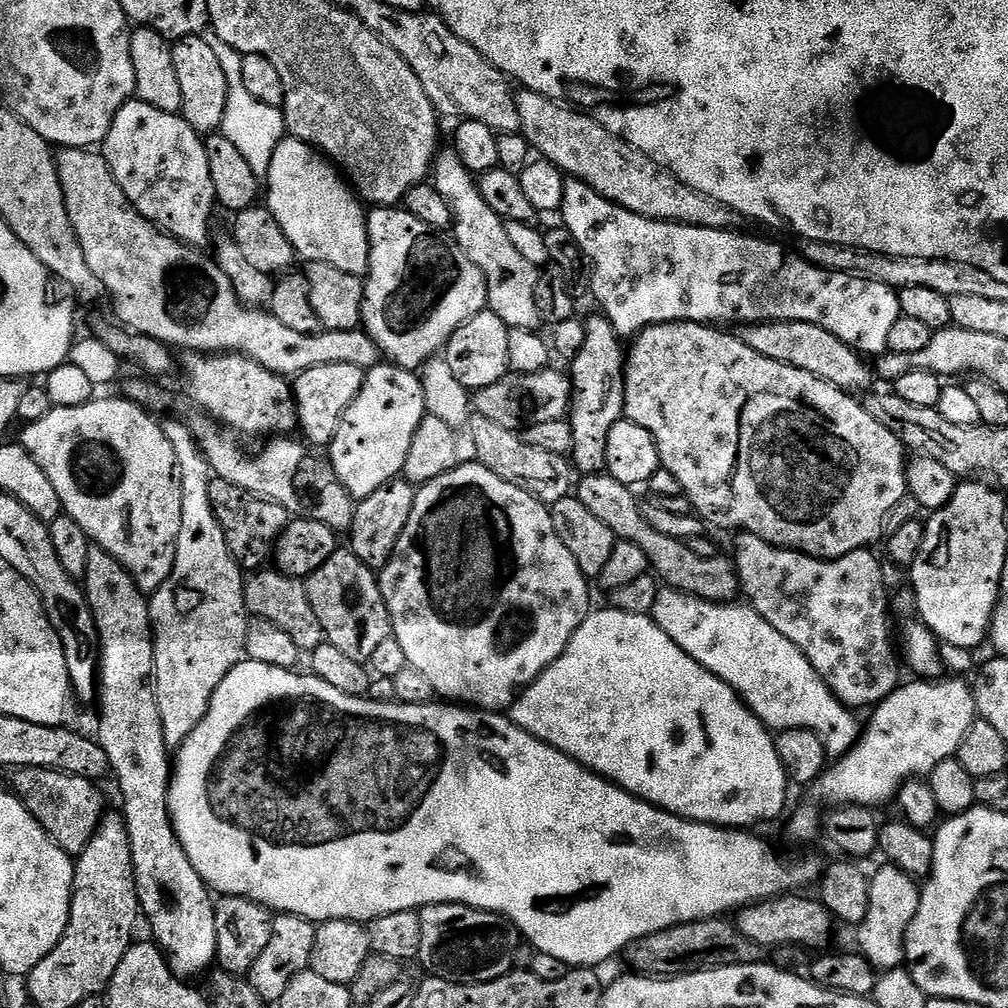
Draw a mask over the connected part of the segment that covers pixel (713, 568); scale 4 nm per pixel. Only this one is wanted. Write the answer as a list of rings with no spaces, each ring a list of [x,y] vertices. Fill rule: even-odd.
[[[607,471],[599,472],[593,476],[580,476],[575,485],[574,494],[601,522],[606,522],[617,540],[634,542],[639,546],[642,554],[646,554],[649,569],[667,587],[675,588],[678,592],[689,592],[699,600],[708,600],[711,604],[726,604],[735,601],[738,596],[738,577],[736,566],[731,559],[723,554],[710,558],[698,558],[694,550],[690,550],[687,543],[676,539],[670,534],[662,534],[654,530],[644,517],[642,504],[636,501],[636,496],[629,485],[618,482],[618,478],[609,476]]]

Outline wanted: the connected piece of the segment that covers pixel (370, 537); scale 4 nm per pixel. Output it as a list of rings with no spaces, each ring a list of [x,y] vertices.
[[[397,478],[386,482],[386,486],[378,486],[374,494],[362,498],[356,504],[352,529],[346,534],[350,551],[361,560],[366,567],[383,570],[390,562],[394,550],[398,546],[398,538],[402,538],[402,530],[406,530],[406,522],[410,522],[410,514],[414,510],[417,485],[406,479]]]

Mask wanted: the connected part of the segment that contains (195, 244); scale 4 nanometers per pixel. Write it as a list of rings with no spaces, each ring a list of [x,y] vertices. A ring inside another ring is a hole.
[[[135,98],[123,104],[118,110],[118,114],[114,118],[114,122],[110,126],[110,130],[106,134],[102,145],[102,155],[104,161],[110,166],[110,170],[114,174],[114,182],[118,182],[118,186],[122,186],[122,194],[126,194],[126,198],[138,210],[138,214],[142,214],[142,218],[146,218],[150,223],[161,228],[163,232],[173,236],[175,240],[181,240],[187,244],[189,248],[203,249],[204,243],[209,243],[210,232],[208,236],[208,227],[212,224],[212,211],[217,211],[216,195],[214,194],[214,182],[210,178],[210,162],[206,162],[206,150],[204,149],[204,140],[201,133],[195,132],[194,129],[184,121],[184,117],[174,112],[163,112],[162,110],[154,110],[154,106],[146,106],[146,102]]]

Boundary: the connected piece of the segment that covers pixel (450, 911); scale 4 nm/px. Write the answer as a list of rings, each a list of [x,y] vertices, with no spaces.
[[[430,904],[419,909],[419,914],[422,946],[418,960],[424,963],[428,976],[437,976],[455,984],[481,984],[513,971],[522,937],[505,916],[465,904]]]

